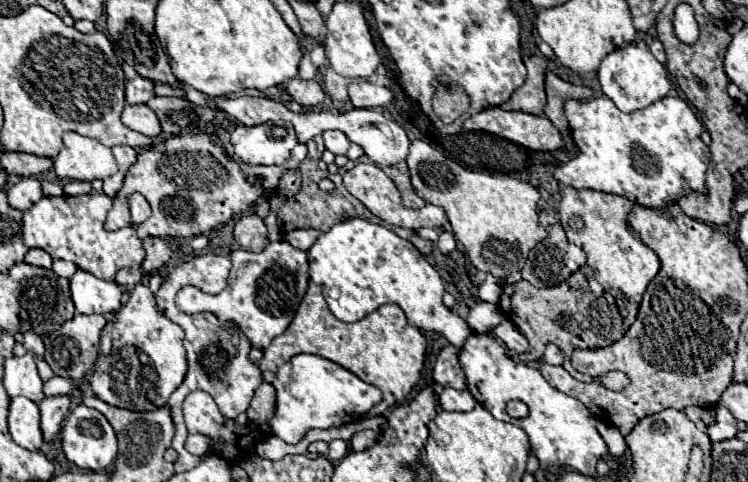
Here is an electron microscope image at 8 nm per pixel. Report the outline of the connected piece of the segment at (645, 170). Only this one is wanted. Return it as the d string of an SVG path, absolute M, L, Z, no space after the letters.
M607 97L597 99L569 99L565 103L565 117L569 121L569 131L579 147L575 159L559 165L553 175L559 183L569 185L573 189L593 189L613 195L623 195L629 201L665 211L673 203L677 203L683 195L689 193L707 193L705 187L705 173L711 165L709 147L701 141L701 133L705 131L701 121L697 119L695 111L681 99L681 97L663 97L657 103L633 113L621 113L615 103Z

